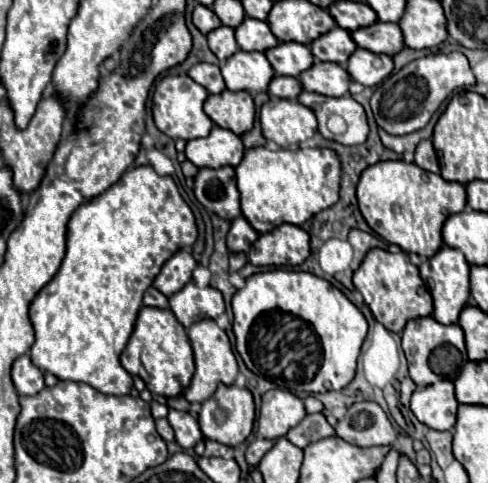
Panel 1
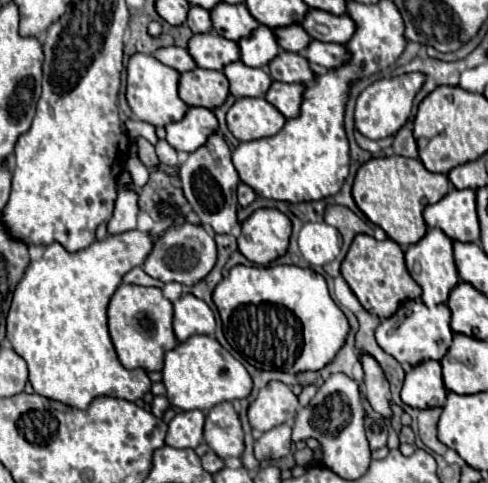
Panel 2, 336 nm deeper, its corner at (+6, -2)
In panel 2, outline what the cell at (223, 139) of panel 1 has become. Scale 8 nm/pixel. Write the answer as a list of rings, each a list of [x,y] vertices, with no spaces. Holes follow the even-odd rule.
[[[190,107],[182,121],[166,125],[166,141],[182,153],[192,153],[206,145],[208,137],[218,133],[218,119],[208,109]]]

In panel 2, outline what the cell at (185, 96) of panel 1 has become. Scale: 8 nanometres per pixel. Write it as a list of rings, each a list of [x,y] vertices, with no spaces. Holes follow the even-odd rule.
[[[144,53],[132,55],[128,63],[128,81],[126,81],[128,83],[126,99],[132,113],[140,121],[146,121],[154,127],[166,127],[170,123],[180,121],[186,115],[188,105],[178,97],[178,79],[180,79],[180,73],[176,69],[162,65],[152,55],[144,55]]]

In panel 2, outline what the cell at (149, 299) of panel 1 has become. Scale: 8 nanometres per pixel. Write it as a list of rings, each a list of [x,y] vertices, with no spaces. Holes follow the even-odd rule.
[[[136,267],[136,269],[128,271],[128,273],[124,275],[124,283],[132,283],[132,285],[144,285],[144,287],[148,287],[148,285],[150,285],[150,287],[158,287],[158,289],[162,289],[162,287],[164,287],[164,283],[162,283],[162,281],[148,277],[148,275],[142,271],[142,267]]]

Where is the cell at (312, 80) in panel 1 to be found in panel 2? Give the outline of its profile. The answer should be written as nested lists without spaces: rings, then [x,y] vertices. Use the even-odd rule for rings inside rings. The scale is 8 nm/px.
[[[280,51],[280,55],[268,65],[270,75],[274,81],[284,81],[284,83],[302,83],[308,85],[312,83],[314,71],[310,69],[310,63],[304,55],[300,53],[290,53],[290,51]]]

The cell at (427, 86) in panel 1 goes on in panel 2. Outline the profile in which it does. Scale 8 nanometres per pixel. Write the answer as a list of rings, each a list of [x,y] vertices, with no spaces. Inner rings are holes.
[[[420,71],[404,73],[404,75],[398,75],[398,77],[384,77],[384,79],[374,81],[370,87],[366,87],[358,95],[356,113],[354,113],[356,129],[364,137],[370,137],[370,139],[384,139],[384,137],[394,135],[408,121],[408,117],[412,113],[414,97],[418,95],[418,91],[422,89],[424,83],[426,83],[426,75],[420,73]]]

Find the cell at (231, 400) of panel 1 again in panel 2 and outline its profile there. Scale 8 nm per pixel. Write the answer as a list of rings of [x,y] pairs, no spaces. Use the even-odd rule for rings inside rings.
[[[224,401],[210,409],[204,425],[204,439],[218,457],[240,457],[244,451],[244,433],[232,403]]]

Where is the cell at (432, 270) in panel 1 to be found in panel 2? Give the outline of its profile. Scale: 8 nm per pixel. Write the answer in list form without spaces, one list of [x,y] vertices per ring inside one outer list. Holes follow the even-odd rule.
[[[428,229],[428,233],[416,245],[408,247],[406,267],[412,279],[422,287],[422,301],[426,307],[436,307],[440,303],[446,303],[450,291],[460,283],[452,253],[452,241],[440,229]]]

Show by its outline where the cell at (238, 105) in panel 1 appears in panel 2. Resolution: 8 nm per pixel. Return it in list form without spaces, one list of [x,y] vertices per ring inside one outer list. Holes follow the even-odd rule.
[[[196,67],[194,71],[180,75],[178,93],[188,107],[206,107],[214,111],[228,99],[230,85],[222,71],[208,71]]]

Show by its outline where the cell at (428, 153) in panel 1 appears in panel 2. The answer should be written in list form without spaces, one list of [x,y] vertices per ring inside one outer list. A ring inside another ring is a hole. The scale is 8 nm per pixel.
[[[402,127],[402,129],[394,135],[392,149],[394,149],[396,155],[418,159],[418,145],[416,145],[416,139],[414,139],[410,127]]]

